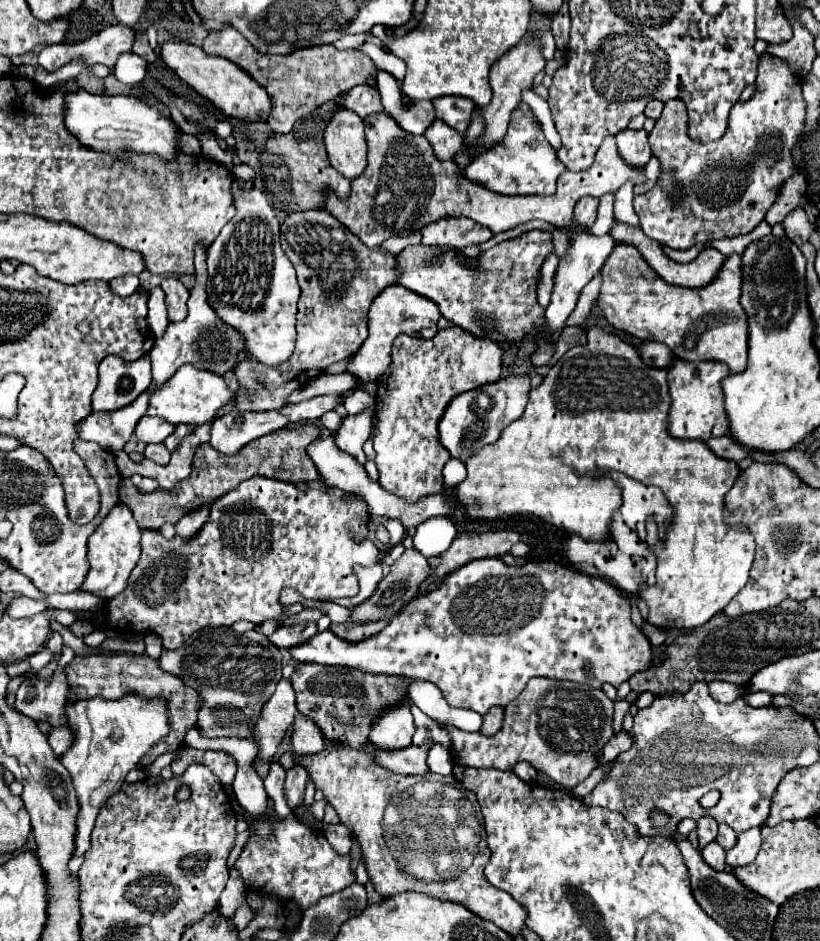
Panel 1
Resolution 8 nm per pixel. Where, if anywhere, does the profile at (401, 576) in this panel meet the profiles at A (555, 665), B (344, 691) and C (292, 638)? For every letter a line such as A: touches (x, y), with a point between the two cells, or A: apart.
A: touches (404, 605)
B: apart
C: apart

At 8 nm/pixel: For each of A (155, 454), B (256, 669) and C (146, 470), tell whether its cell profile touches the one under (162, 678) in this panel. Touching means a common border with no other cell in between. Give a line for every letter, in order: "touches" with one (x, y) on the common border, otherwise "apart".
A: apart
B: touches (186, 685)
C: apart

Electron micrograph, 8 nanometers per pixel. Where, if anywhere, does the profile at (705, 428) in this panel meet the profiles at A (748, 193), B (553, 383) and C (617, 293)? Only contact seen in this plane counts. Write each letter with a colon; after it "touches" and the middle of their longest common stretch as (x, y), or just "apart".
A: apart
B: touches (668, 416)
C: touches (706, 360)

